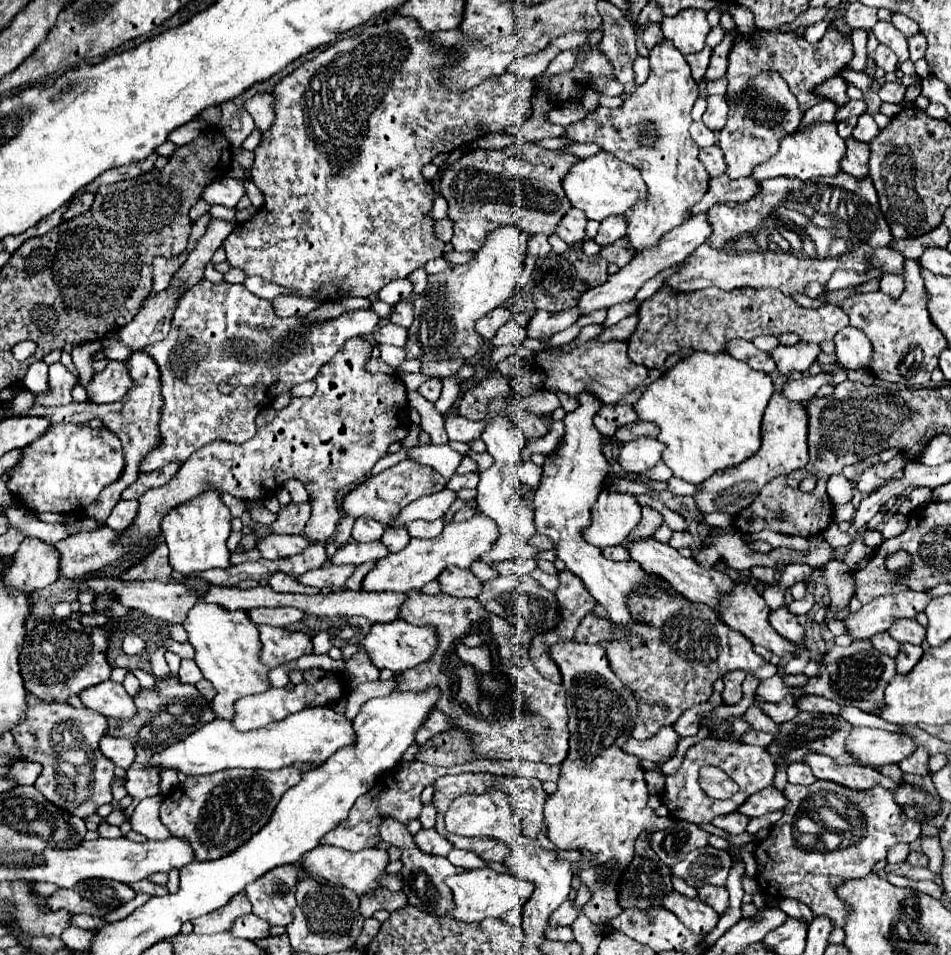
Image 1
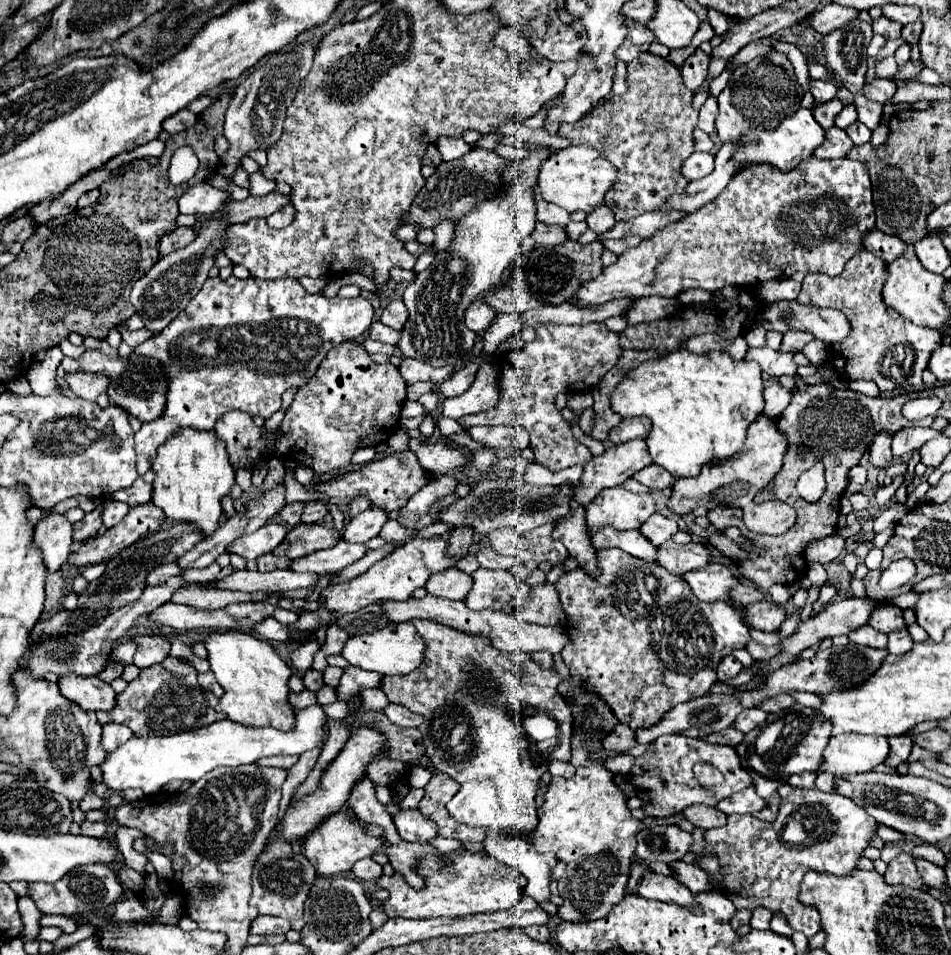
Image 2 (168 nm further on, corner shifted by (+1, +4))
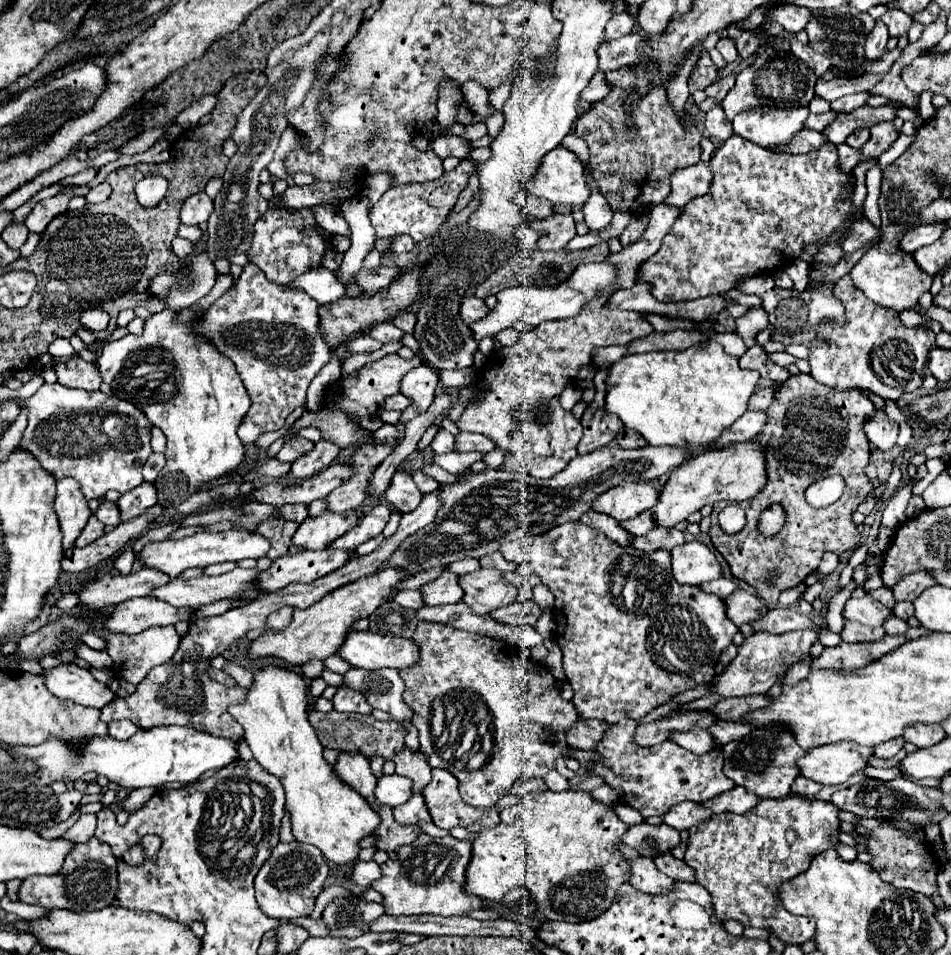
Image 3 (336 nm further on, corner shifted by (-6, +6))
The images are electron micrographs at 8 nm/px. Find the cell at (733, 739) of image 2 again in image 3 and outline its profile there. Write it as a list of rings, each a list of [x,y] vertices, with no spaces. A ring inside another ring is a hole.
[[[689,728],[689,730],[681,730],[681,732],[675,730],[675,732],[671,732],[669,740],[695,754],[705,754],[713,748],[713,738],[703,728]]]

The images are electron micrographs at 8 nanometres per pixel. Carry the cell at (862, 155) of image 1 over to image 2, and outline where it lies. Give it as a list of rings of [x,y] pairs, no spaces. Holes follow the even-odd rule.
[[[832,126],[828,130],[828,136],[824,140],[824,144],[818,148],[816,156],[818,158],[842,158],[848,154],[848,150],[852,150],[854,144],[848,140],[846,130]]]

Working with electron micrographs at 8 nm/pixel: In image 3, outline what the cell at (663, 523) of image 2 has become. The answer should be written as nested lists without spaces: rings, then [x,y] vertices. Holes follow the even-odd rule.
[[[647,510],[647,512],[641,512],[639,516],[635,516],[635,518],[631,518],[631,520],[619,522],[619,526],[625,528],[627,532],[633,532],[633,536],[643,536],[643,534],[647,534],[649,530],[655,528],[655,522],[653,522],[653,518],[651,518],[651,512]]]

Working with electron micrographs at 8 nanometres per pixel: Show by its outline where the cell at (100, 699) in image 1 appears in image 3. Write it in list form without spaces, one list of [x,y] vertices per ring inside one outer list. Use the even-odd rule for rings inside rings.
[[[59,664],[55,668],[47,668],[43,670],[43,678],[51,694],[83,706],[103,708],[115,698],[107,686],[99,684],[89,670],[77,664]]]

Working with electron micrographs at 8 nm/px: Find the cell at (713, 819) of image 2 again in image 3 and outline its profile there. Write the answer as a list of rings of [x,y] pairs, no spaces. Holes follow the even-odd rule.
[[[683,802],[683,804],[675,804],[675,808],[669,808],[669,812],[665,812],[661,816],[663,824],[675,828],[675,830],[687,830],[691,826],[697,826],[701,822],[711,820],[713,812],[709,808],[703,808],[697,802]]]

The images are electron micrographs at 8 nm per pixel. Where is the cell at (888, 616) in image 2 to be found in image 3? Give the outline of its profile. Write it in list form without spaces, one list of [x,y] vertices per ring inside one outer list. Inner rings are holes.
[[[865,594],[859,600],[849,598],[845,602],[845,608],[841,614],[847,620],[855,620],[855,622],[861,622],[867,626],[881,626],[889,616],[893,616],[893,612],[887,606],[883,606],[881,602],[877,602],[869,594]]]

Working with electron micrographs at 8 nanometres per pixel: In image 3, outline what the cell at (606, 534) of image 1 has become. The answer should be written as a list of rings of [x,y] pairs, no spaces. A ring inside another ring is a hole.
[[[645,482],[619,484],[607,490],[603,496],[597,496],[591,508],[603,512],[615,520],[629,520],[639,516],[643,510],[651,510],[659,498],[659,492]]]

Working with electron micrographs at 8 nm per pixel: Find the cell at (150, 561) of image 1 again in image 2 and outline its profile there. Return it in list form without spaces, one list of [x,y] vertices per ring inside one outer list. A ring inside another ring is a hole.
[[[172,524],[172,526],[160,528],[158,532],[142,538],[140,542],[132,544],[130,548],[126,548],[124,552],[116,554],[114,558],[110,558],[106,562],[104,574],[98,580],[90,582],[88,588],[78,596],[78,608],[74,610],[74,614],[70,614],[68,610],[62,610],[62,612],[56,612],[50,620],[36,622],[36,626],[32,630],[32,638],[36,640],[38,636],[70,634],[70,632],[74,634],[74,632],[82,632],[90,626],[100,624],[116,608],[122,608],[142,596],[142,592],[146,588],[144,578],[148,572],[152,572],[156,566],[176,562],[180,558],[180,554],[192,550],[192,546],[196,546],[200,540],[202,540],[200,534],[196,530],[192,530],[192,526],[188,526],[188,524]]]

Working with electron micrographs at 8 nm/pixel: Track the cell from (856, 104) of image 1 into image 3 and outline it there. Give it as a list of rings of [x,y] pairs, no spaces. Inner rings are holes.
[[[825,112],[825,114],[809,114],[809,118],[807,118],[807,128],[811,128],[811,130],[817,130],[817,132],[823,132],[825,130],[825,126],[835,118],[837,114],[835,112]]]

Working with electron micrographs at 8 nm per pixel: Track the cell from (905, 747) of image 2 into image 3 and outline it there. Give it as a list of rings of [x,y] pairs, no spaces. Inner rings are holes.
[[[899,736],[899,738],[893,738],[893,740],[887,740],[887,742],[883,742],[883,744],[879,744],[877,748],[875,748],[875,756],[877,758],[893,758],[901,748],[903,748],[903,738]]]

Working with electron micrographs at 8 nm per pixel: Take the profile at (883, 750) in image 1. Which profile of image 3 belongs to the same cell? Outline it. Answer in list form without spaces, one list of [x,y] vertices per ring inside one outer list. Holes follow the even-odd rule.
[[[835,742],[809,750],[799,758],[799,774],[823,786],[843,784],[849,776],[861,772],[873,748],[855,742]]]

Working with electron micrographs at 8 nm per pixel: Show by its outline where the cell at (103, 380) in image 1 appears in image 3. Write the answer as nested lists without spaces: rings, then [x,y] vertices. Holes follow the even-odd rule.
[[[71,356],[65,362],[55,366],[57,382],[67,388],[83,388],[83,390],[99,390],[101,376],[93,362],[85,362],[77,356]]]

